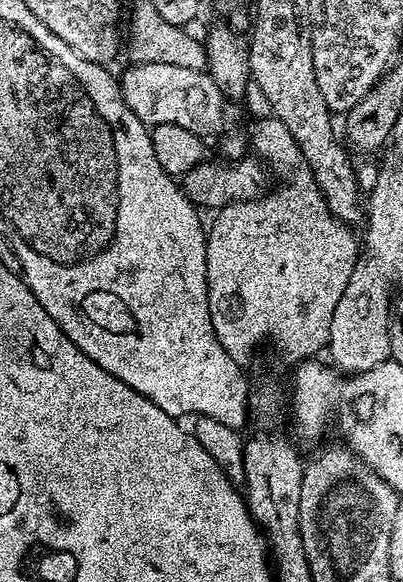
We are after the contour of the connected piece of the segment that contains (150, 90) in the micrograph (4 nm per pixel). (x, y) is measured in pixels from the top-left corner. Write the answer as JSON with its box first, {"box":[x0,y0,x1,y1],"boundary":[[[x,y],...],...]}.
{"box":[120,62,226,137],"boundary":[[[166,62],[131,63],[130,69],[120,76],[122,101],[147,126],[171,124],[180,126],[184,134],[217,137],[223,131],[222,115],[226,108],[220,86],[203,69],[172,66]]]}

